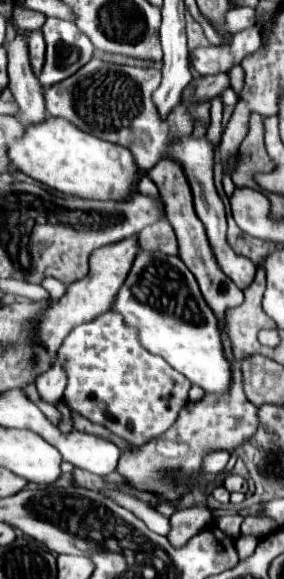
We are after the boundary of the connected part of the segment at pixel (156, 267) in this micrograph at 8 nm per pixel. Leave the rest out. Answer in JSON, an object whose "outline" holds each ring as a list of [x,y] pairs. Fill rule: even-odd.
{"outline":[[[139,251],[111,311],[121,313],[125,323],[137,329],[141,347],[163,357],[193,385],[199,385],[205,393],[227,391],[231,365],[223,355],[217,319],[207,307],[193,273],[179,257],[161,251]]]}

